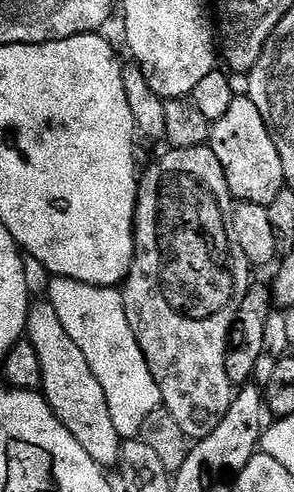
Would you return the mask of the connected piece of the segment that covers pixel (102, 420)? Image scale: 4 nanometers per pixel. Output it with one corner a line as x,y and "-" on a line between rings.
41,299
38,305
36,302
30,308
27,340
35,347
35,355
39,355
40,392
59,423
63,423
63,427
67,427
67,431
75,435
79,447
83,447
83,451
87,451
87,455
91,455
97,465
116,466
121,460
123,439
119,431
115,431
115,422
107,411
103,387
99,387
99,381
88,366
83,351
79,351
75,339
67,335
63,323
59,323
59,315
55,315
55,307
49,304
48,300

